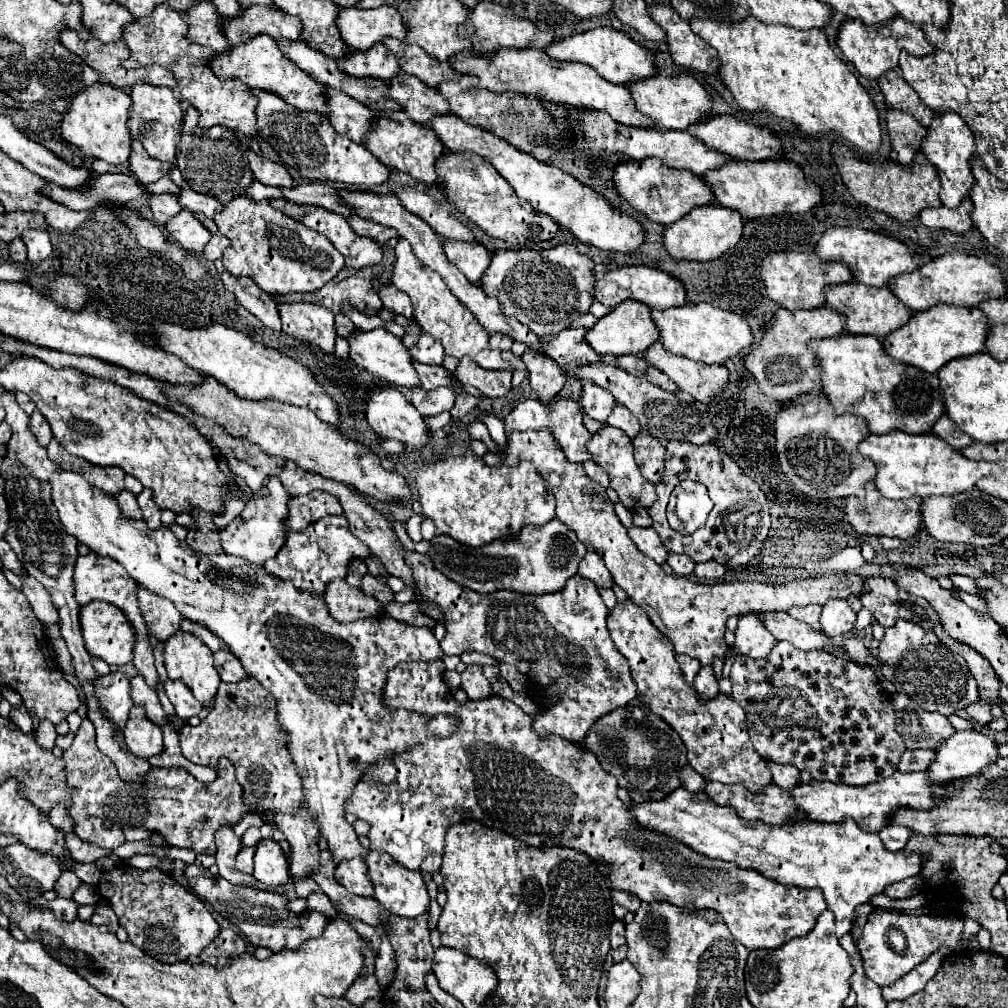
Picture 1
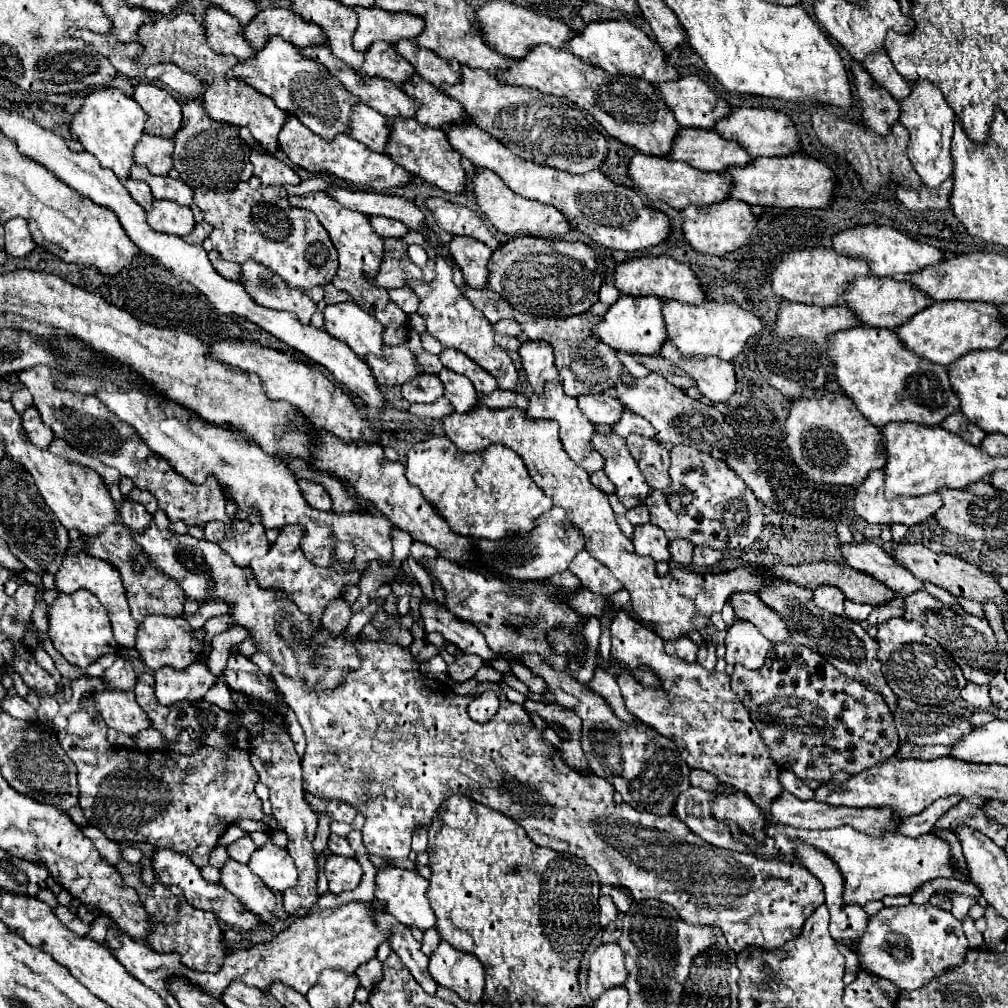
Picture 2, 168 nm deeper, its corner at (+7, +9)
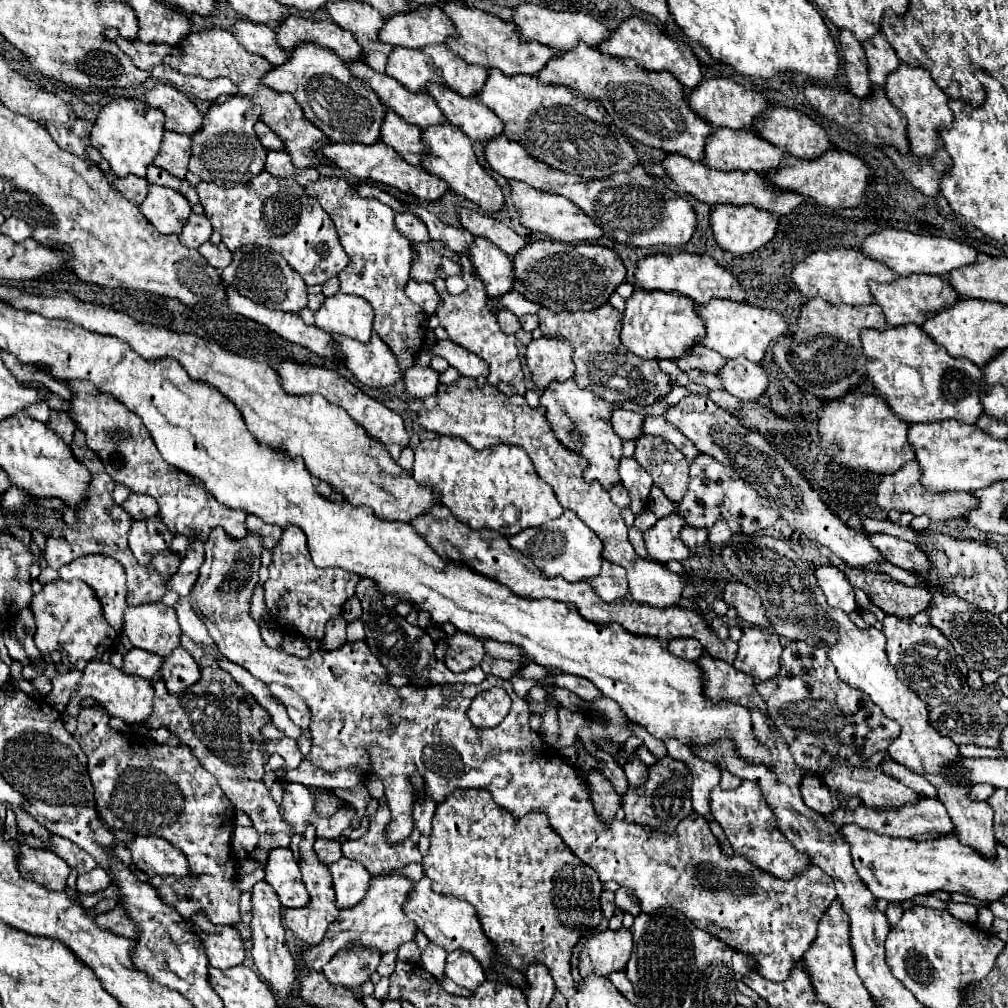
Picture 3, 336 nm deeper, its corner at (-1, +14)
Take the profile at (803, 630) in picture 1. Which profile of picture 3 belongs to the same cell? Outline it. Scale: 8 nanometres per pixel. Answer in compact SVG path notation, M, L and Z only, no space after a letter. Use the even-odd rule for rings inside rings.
M738 580L728 582L722 590L722 600L728 606L734 606L738 610L738 616L744 622L748 622L752 626L764 626L764 628L770 626L764 606L760 602L760 596L756 594L756 590L748 588L746 584L740 584Z

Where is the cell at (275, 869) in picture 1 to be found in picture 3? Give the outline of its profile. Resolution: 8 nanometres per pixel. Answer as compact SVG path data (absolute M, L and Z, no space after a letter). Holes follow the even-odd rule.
M290 848L270 850L270 856L264 864L266 880L276 890L282 906L300 908L308 904L308 890L302 882L298 862Z

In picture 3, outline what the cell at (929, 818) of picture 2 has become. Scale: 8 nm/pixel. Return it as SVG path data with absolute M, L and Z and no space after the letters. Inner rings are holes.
M972 784L970 800L986 800L992 792L994 792L994 788L988 784Z

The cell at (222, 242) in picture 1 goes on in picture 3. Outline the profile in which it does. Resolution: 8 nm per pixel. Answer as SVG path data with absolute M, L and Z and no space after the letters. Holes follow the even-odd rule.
M190 214L188 222L184 224L184 230L180 234L180 242L188 248L198 248L204 244L212 234L210 220L204 214Z

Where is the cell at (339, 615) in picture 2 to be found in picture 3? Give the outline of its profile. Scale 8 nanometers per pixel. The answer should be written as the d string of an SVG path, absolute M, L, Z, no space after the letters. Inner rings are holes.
M342 614L334 616L326 624L326 636L324 636L324 648L326 650L338 650L346 644L346 620Z

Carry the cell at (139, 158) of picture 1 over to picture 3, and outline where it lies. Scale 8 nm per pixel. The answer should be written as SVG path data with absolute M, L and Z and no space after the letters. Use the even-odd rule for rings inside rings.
M166 132L160 152L154 158L154 166L182 178L188 172L188 158L190 158L190 138L176 132Z

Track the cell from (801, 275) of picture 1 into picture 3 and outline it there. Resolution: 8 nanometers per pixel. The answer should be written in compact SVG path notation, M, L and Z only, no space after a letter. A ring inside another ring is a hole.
M828 248L828 250L818 250L806 256L796 268L792 270L790 280L798 286L798 290L804 294L804 298L822 298L828 304L870 304L872 294L868 290L868 280L876 282L892 282L896 280L896 274L888 270L884 264L878 260L872 260L864 256L860 250L854 248Z

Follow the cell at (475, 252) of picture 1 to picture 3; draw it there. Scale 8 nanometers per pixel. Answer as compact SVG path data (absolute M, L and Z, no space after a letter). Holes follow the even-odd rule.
M474 238L468 246L468 256L478 278L484 282L488 296L502 296L512 290L512 260L500 248L484 238Z

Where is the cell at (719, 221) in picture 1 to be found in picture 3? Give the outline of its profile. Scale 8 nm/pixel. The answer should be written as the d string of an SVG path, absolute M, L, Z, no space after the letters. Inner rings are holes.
M718 204L710 210L710 230L714 232L714 240L722 250L732 254L750 254L764 246L768 240L774 238L778 226L778 216L768 210L758 210L750 204L734 206L734 204Z

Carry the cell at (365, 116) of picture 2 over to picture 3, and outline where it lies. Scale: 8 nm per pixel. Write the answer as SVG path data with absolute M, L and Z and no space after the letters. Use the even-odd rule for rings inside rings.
M390 108L384 114L384 124L380 130L380 140L392 146L408 164L420 164L420 154L426 150L420 140L420 128L404 122L396 112Z

